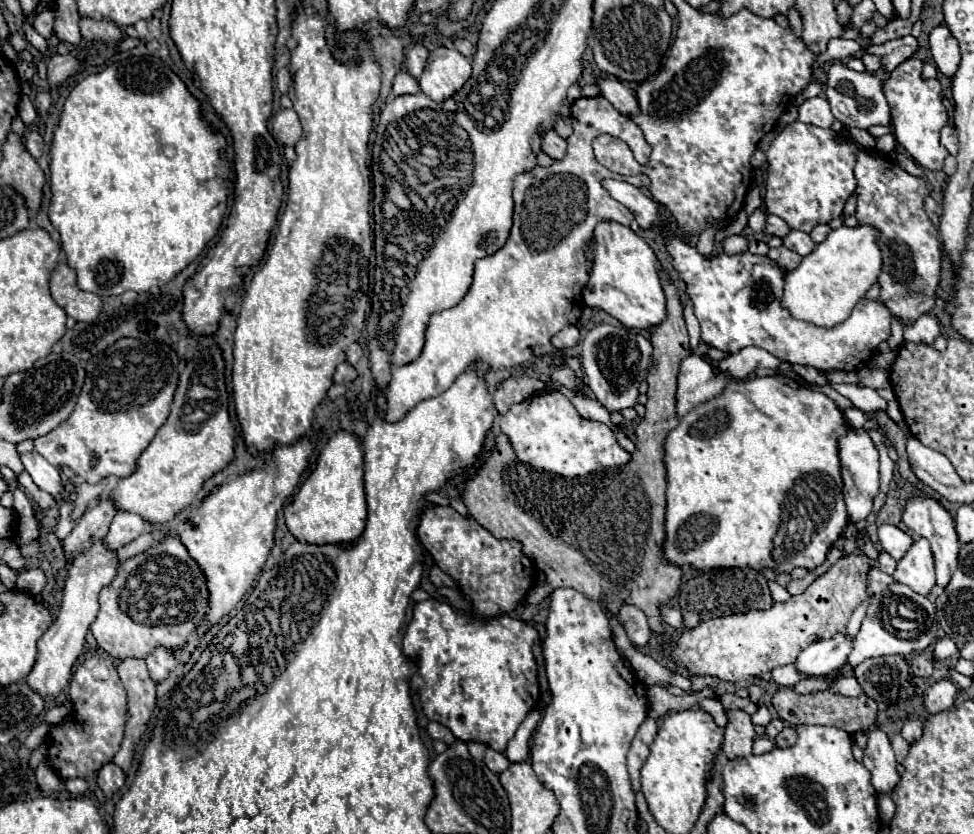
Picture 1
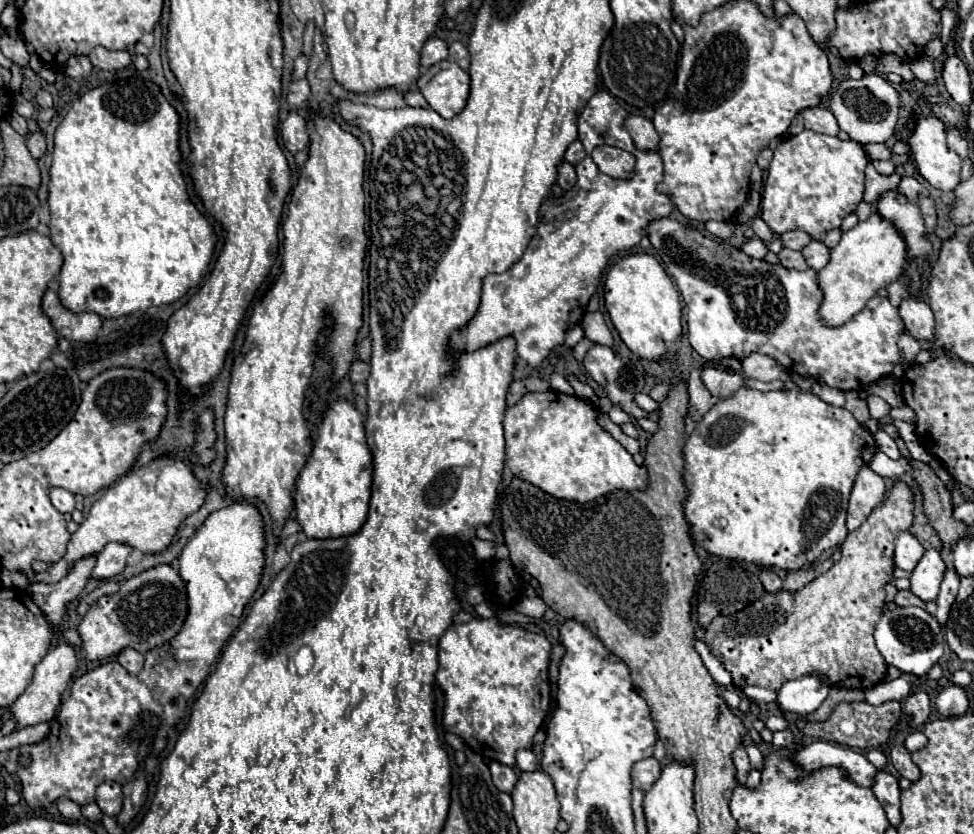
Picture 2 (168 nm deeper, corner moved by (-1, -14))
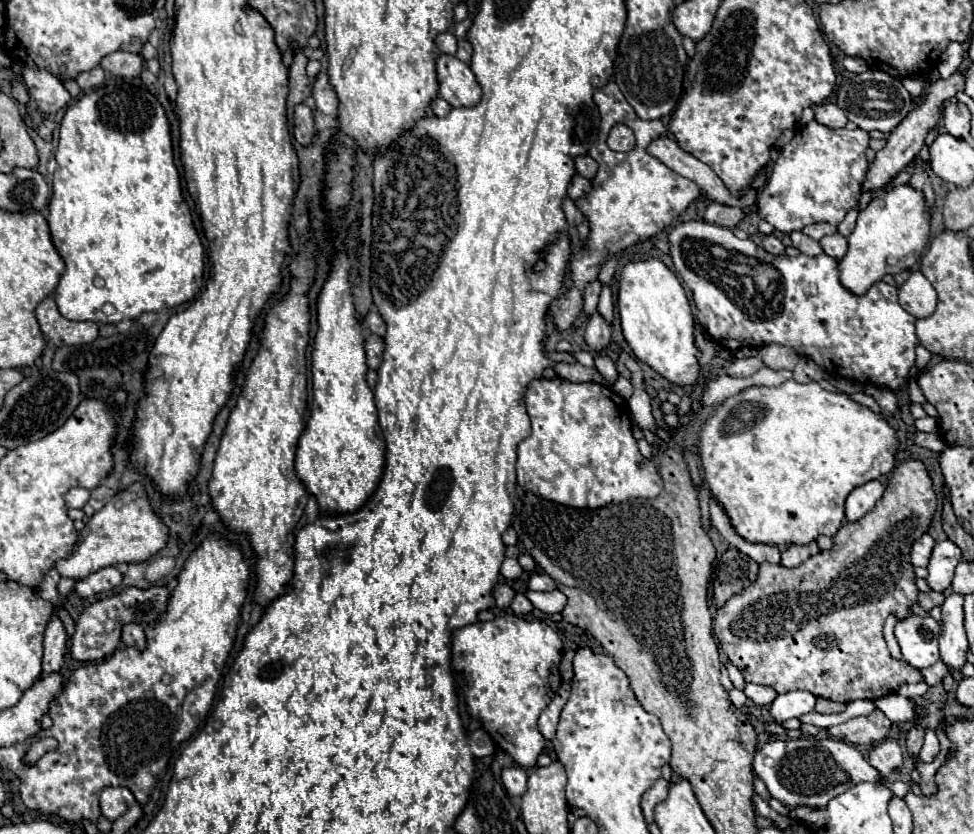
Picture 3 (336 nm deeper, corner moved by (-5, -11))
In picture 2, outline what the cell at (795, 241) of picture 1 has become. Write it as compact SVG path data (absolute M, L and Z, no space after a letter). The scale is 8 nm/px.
M812 240L804 250L802 250L806 262L810 268L814 270L820 270L828 264L830 260L830 248L824 244L824 242L818 242L818 240Z

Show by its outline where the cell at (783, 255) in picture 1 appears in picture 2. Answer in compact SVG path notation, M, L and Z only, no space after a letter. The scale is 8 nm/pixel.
M782 248L782 252L778 254L780 256L780 264L786 266L786 268L794 268L794 270L802 270L802 268L808 268L802 252L798 250L790 250L790 248Z

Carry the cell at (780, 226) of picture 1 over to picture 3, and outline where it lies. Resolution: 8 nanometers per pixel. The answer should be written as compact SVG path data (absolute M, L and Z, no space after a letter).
M814 223L814 225L808 225L806 229L802 229L802 233L806 233L814 241L820 241L824 235L834 235L836 227L830 223Z

